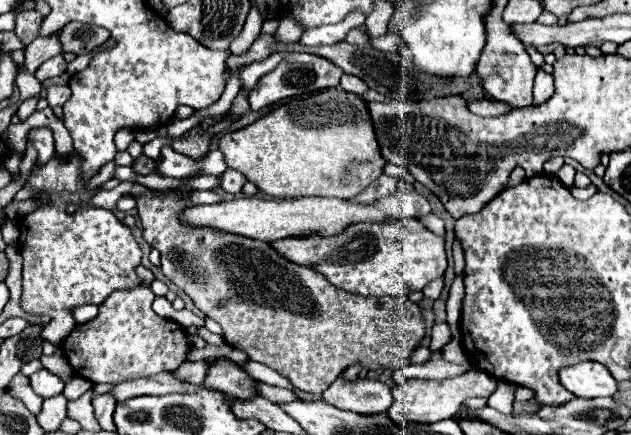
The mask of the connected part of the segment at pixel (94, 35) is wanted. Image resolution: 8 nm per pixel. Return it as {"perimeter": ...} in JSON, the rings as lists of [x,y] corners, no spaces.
{"perimeter":[[[71,22],[61,28],[61,44],[63,52],[73,54],[87,54],[101,44],[105,44],[109,38],[109,32],[105,28],[99,28],[95,24],[83,24],[83,22]]]}

